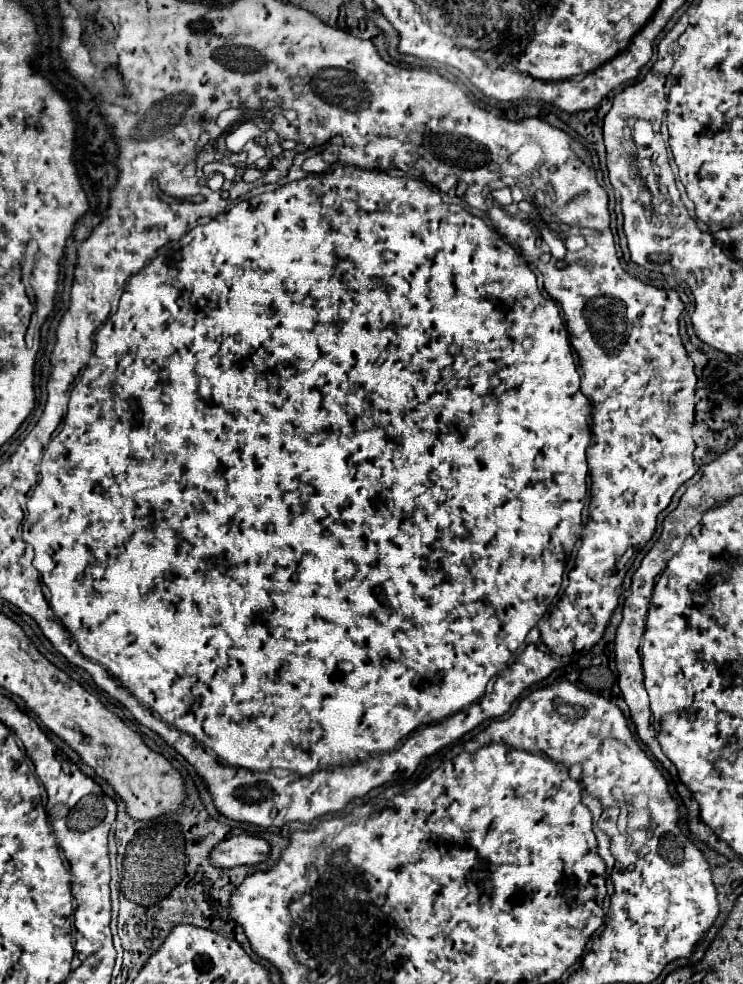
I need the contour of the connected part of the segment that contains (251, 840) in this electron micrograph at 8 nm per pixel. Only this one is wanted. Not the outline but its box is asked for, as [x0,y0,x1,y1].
[212,834,270,868]

